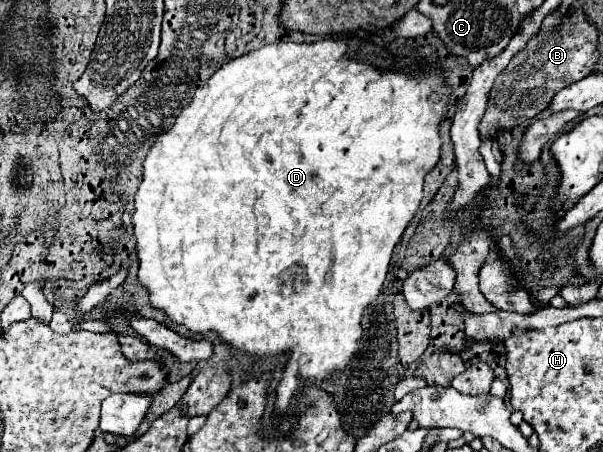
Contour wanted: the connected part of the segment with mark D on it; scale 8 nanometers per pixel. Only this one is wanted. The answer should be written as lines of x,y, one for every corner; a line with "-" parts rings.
321,39
311,45
277,41
225,63
207,79
205,85
195,89
191,105
181,111
175,125
159,135
157,143
147,153
143,163
143,181
135,193
133,225
137,239
135,249
139,257
137,279
149,291
151,307
161,309
171,323
181,323
195,335
213,331
225,345
247,355
287,355
281,381
275,389
273,433
279,433
281,419
287,417
285,413
291,407
291,399
301,387
307,387
309,381
331,381
333,373
343,371
359,353
361,339
365,335
361,325
363,313
381,293
393,249
421,203
425,175
439,163
441,137
437,127
449,101
449,87
443,79
435,71
419,73
417,77
409,77
409,73
381,73
367,63
347,59
345,53
347,45
343,41

